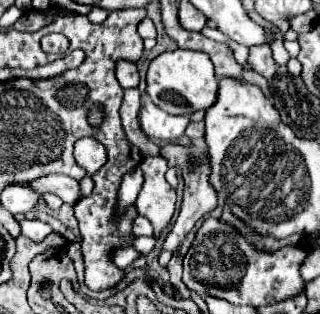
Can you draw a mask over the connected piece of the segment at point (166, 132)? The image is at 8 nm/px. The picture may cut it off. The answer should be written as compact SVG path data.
M147 99L143 105L141 105L141 129L153 137L153 139L159 139L159 141L175 141L183 135L187 123L189 123L189 117L183 117L183 115L169 115L165 111L161 111L151 99Z

